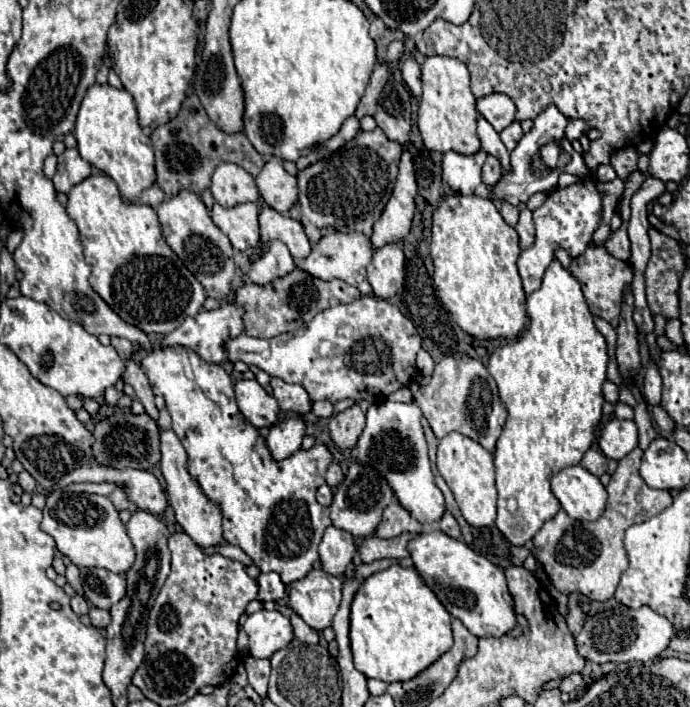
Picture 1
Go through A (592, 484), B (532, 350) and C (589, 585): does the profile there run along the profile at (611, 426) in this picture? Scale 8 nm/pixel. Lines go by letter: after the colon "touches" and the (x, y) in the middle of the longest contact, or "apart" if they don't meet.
A: apart
B: touches (598, 430)
C: touches (628, 453)

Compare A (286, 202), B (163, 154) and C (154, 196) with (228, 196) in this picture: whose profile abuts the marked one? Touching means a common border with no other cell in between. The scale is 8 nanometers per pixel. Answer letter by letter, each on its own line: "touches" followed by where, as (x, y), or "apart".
A: touches (257, 188)
B: touches (231, 163)
C: apart

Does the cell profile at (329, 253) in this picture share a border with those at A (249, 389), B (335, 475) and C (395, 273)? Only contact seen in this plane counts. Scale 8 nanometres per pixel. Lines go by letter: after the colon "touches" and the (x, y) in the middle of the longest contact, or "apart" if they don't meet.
A: apart
B: apart
C: touches (366, 273)

